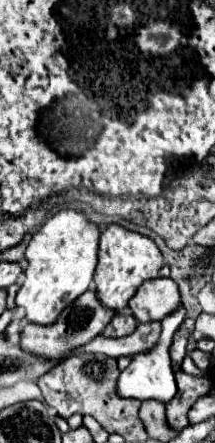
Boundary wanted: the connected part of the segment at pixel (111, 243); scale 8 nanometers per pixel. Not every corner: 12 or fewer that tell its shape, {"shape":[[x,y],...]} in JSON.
{"shape":[[110,225],[94,273],[100,303],[128,307],[160,275],[156,243]]}

